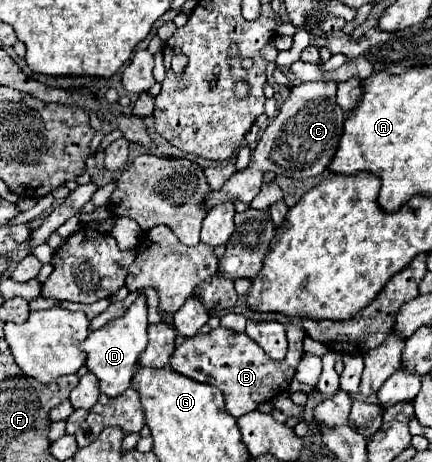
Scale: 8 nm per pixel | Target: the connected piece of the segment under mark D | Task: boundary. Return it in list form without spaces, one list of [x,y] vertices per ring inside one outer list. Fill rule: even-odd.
[[[139,296],[137,302],[127,310],[125,316],[105,324],[99,330],[93,330],[89,334],[89,338],[83,342],[83,352],[87,354],[85,366],[91,374],[97,376],[99,390],[103,394],[107,394],[109,398],[123,394],[131,386],[131,378],[133,378],[133,370],[137,366],[137,358],[147,346],[147,326],[149,326],[147,304],[145,304],[145,298]]]

